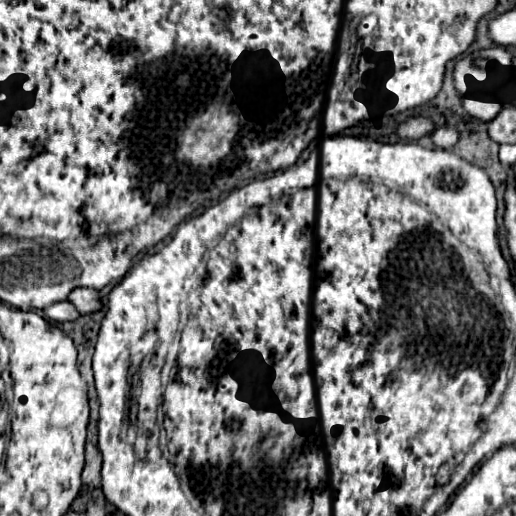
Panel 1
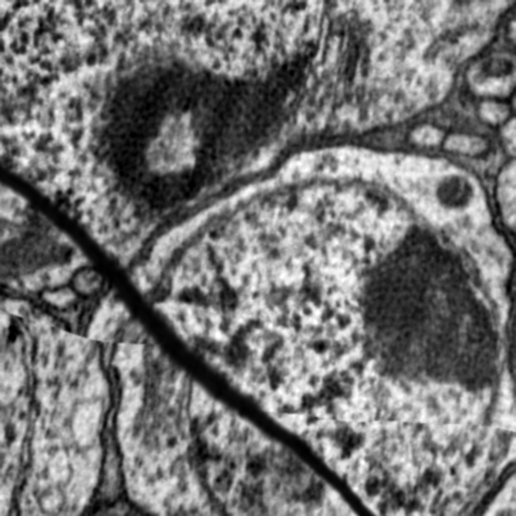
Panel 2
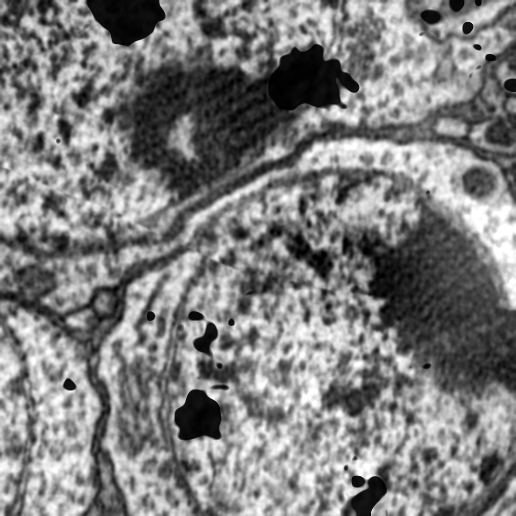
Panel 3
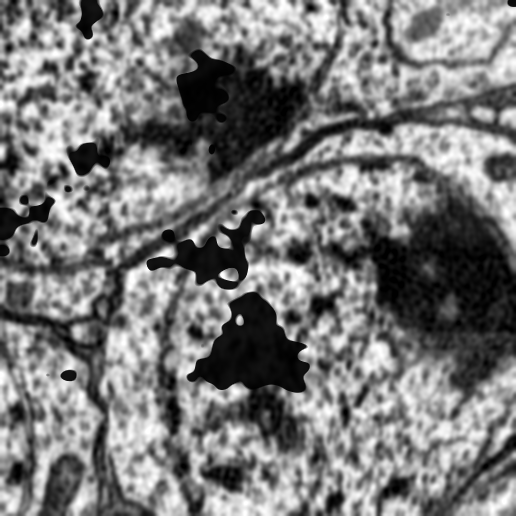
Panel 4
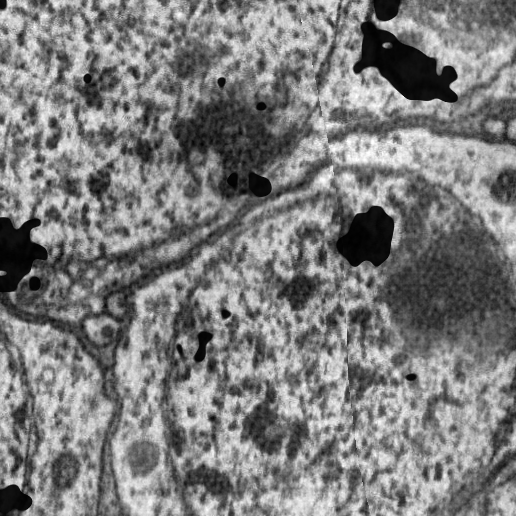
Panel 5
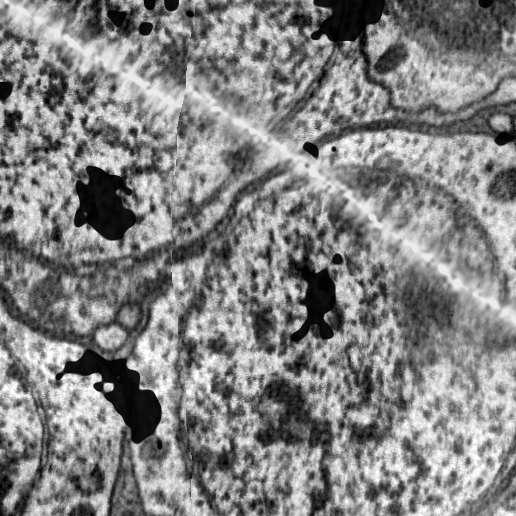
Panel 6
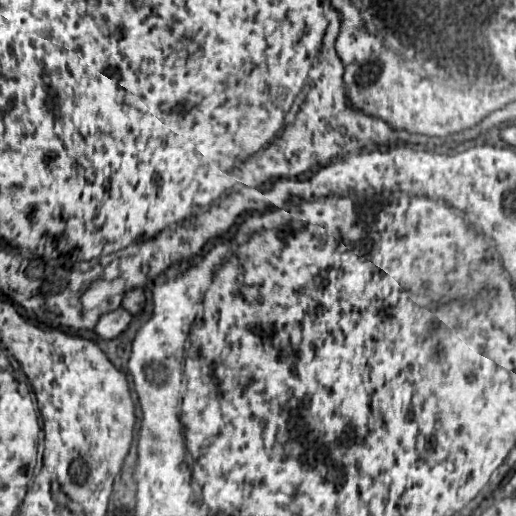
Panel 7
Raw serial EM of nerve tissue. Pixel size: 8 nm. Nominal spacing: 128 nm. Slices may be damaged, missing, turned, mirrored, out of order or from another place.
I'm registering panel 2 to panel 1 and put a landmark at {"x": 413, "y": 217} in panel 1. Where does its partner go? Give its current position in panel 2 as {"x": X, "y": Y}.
{"x": 404, "y": 226}

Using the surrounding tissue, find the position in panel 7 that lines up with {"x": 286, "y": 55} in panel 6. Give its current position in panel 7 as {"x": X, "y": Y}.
{"x": 278, "y": 61}

